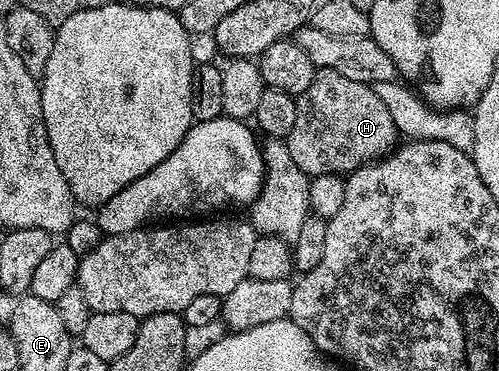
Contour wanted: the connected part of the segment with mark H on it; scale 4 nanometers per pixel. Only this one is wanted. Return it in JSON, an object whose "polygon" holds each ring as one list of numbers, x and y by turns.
{"polygon":[[320,68,317,69,314,80,310,80,310,88,306,88,306,92,296,98,294,128,290,128,286,141,290,156,294,156,294,164,298,164,302,172,310,176,322,173,347,176,359,166,367,166,369,162,387,155,397,145,398,135,390,111,369,83,350,80,338,72]]}

